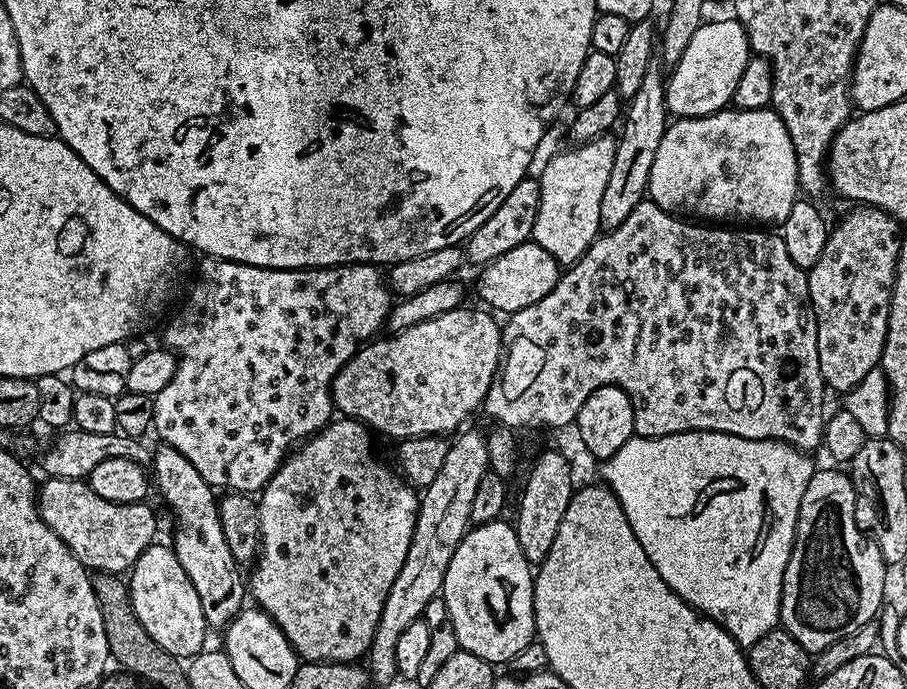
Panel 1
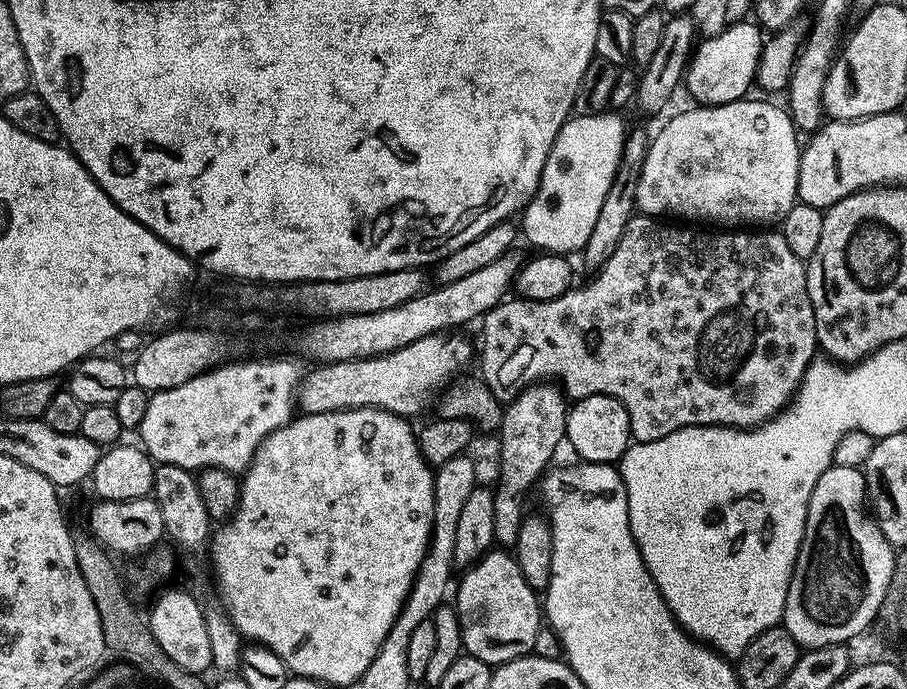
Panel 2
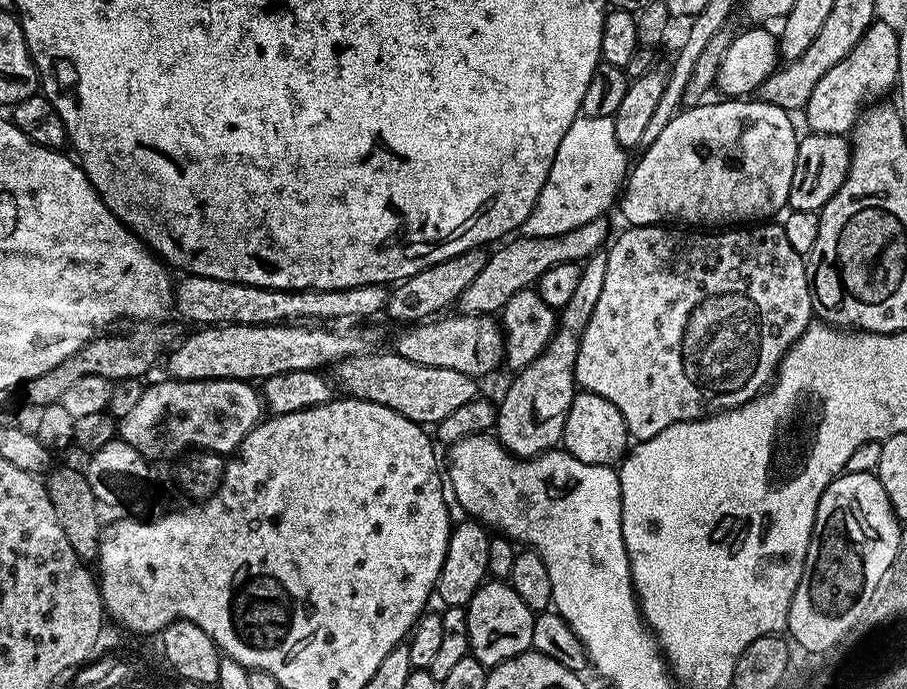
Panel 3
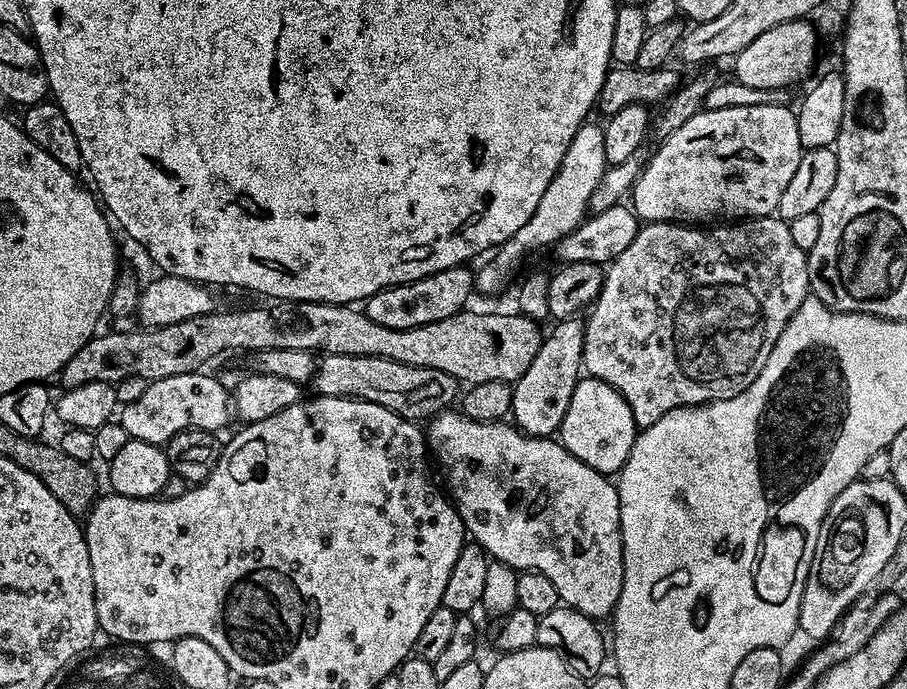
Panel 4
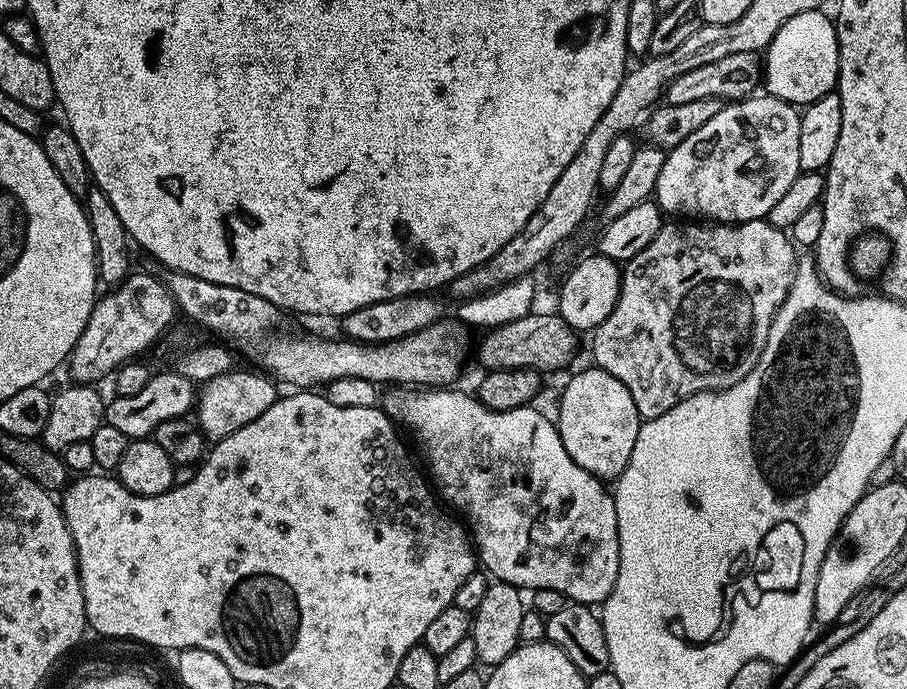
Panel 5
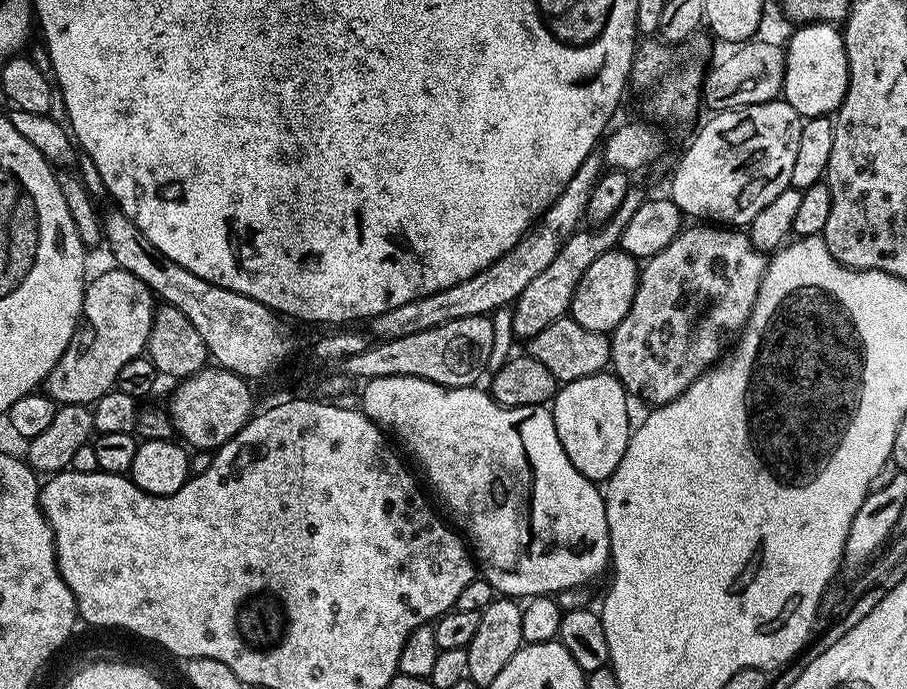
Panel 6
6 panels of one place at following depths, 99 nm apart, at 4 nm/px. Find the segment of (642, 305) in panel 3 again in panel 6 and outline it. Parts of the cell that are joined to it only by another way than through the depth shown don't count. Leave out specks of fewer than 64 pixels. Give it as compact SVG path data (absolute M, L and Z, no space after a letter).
M732 226L696 227L700 228L685 227L674 238L674 242L666 246L666 250L643 261L640 285L634 294L632 309L610 334L611 371L619 376L633 397L641 396L649 400L652 406L668 404L678 398L703 372L721 359L730 341L750 318L764 277L765 253L752 247L752 239L748 237L747 231L737 231Z

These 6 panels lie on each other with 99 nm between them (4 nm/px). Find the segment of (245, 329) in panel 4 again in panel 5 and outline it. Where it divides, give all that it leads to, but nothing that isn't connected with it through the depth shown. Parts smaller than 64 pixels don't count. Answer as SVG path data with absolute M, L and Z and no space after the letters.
M555 311L539 312L518 318L514 322L506 322L506 326L498 326L483 333L484 341L479 341L478 356L485 369L493 368L534 368L541 374L556 372L564 368L572 360L576 352L578 333L571 328Z

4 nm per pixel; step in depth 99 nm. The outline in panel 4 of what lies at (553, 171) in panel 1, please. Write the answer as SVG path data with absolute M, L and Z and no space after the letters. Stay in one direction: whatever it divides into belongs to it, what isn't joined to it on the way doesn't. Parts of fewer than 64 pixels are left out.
M586 122L574 134L574 142L570 142L570 150L566 150L566 158L562 158L562 166L558 174L546 186L546 194L542 194L542 202L538 202L538 210L530 214L530 222L518 230L506 243L495 249L493 260L485 259L479 269L474 272L474 288L477 293L485 292L492 296L500 292L512 280L512 275L520 268L524 256L531 252L540 252L543 248L551 249L566 234L570 234L589 215L588 203L595 187L601 181L605 171L610 167L606 162L606 146L604 130L599 123Z

